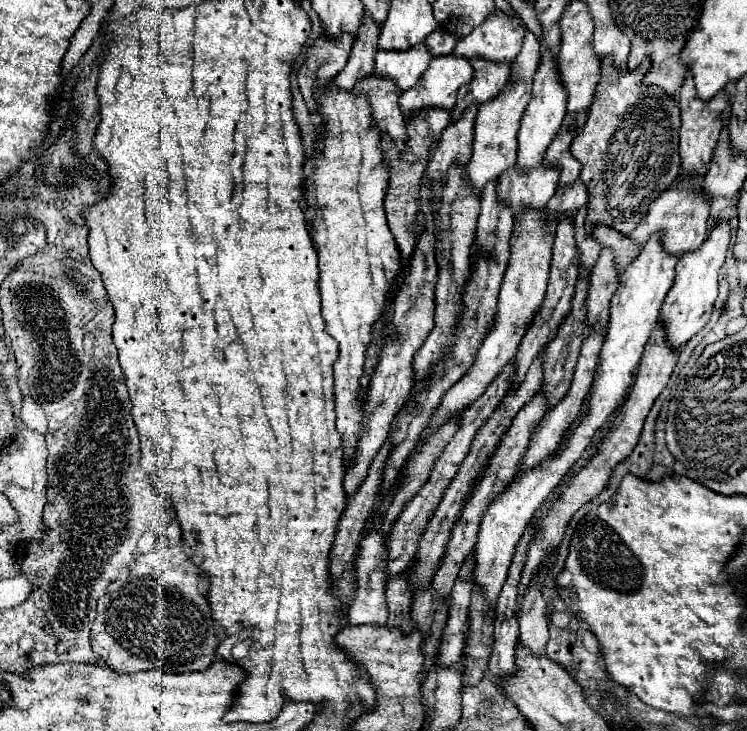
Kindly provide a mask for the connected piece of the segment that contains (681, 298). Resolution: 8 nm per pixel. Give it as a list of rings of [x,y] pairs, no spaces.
[[[718,224],[698,250],[678,258],[676,280],[660,308],[660,322],[668,348],[678,350],[708,322],[714,300],[718,296],[718,270],[724,264],[728,244],[730,244],[730,228],[728,224]]]

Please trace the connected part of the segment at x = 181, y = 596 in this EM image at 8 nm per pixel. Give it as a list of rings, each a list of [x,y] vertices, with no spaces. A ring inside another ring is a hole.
[[[184,542],[176,546],[154,548],[148,554],[140,554],[130,566],[128,574],[120,576],[106,588],[106,594],[98,600],[98,616],[92,626],[92,650],[100,656],[100,662],[114,672],[142,672],[160,668],[164,672],[192,672],[208,668],[216,658],[218,636],[214,632],[212,610],[208,604],[208,574],[196,568],[184,552]]]

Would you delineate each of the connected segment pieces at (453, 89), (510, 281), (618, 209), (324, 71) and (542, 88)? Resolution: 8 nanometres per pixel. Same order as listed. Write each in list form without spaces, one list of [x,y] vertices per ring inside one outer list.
[[[456,56],[432,58],[430,66],[424,70],[422,78],[418,80],[418,84],[414,88],[406,90],[400,96],[400,110],[404,112],[404,118],[410,120],[418,112],[430,110],[430,108],[446,108],[446,110],[452,110],[452,104],[456,104],[456,92],[458,92],[458,88],[462,84],[468,84],[468,80],[472,80],[472,66],[470,66],[468,60],[456,58]]]
[[[524,214],[524,216],[520,216],[520,220],[516,220],[514,234],[510,240],[512,254],[510,254],[510,262],[508,262],[508,268],[506,268],[506,274],[502,280],[500,298],[498,298],[498,312],[496,312],[496,320],[490,330],[490,336],[482,342],[478,356],[476,356],[472,368],[466,372],[466,376],[444,394],[440,408],[432,416],[432,422],[430,422],[432,426],[438,426],[446,418],[458,416],[460,412],[464,412],[486,390],[486,386],[494,380],[494,376],[504,368],[508,358],[516,352],[516,348],[528,328],[528,322],[542,306],[542,300],[546,294],[554,234],[556,234],[556,220],[554,218],[538,216],[538,214]]]
[[[612,58],[602,60],[602,78],[594,92],[594,102],[588,112],[584,130],[572,140],[570,152],[582,164],[580,180],[588,188],[588,212],[586,212],[586,232],[590,234],[598,224],[604,224],[624,236],[628,236],[638,222],[648,214],[648,206],[656,196],[666,192],[672,186],[672,180],[680,174],[680,156],[678,156],[678,128],[680,112],[678,104],[664,94],[660,88],[642,88],[642,76],[650,68],[650,62],[644,60],[640,68],[630,72],[626,66],[612,68]]]
[[[342,34],[336,40],[328,40],[324,36],[320,36],[308,50],[306,54],[306,62],[298,72],[298,84],[304,96],[304,102],[310,110],[310,114],[318,112],[318,102],[314,96],[314,88],[322,88],[328,82],[332,82],[332,78],[344,68],[348,56],[350,56],[350,48],[352,48],[352,40],[354,36],[350,34]]]
[[[546,50],[542,54],[542,62],[534,74],[534,82],[532,82],[532,100],[522,116],[520,122],[520,130],[518,130],[518,162],[516,162],[516,170],[518,172],[530,172],[532,168],[540,166],[548,146],[552,144],[552,140],[556,138],[564,114],[566,114],[566,92],[560,84],[560,80],[556,78],[556,58],[550,56],[550,52]]]

